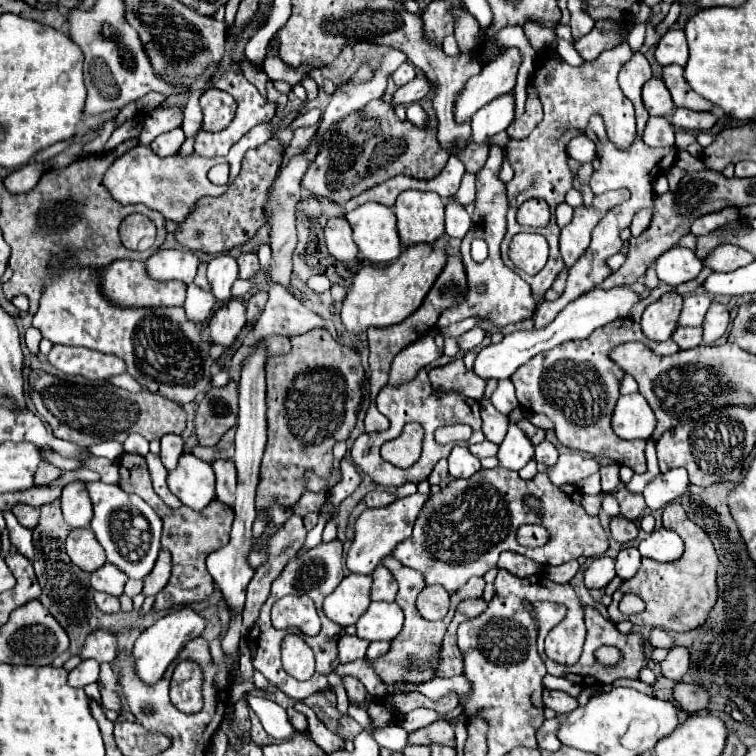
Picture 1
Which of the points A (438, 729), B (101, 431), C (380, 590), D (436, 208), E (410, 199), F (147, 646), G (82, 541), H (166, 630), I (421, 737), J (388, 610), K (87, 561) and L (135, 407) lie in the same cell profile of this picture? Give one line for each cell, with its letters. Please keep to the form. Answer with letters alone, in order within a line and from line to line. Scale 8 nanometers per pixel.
A I
B L
C
D E
F H
G K
J

